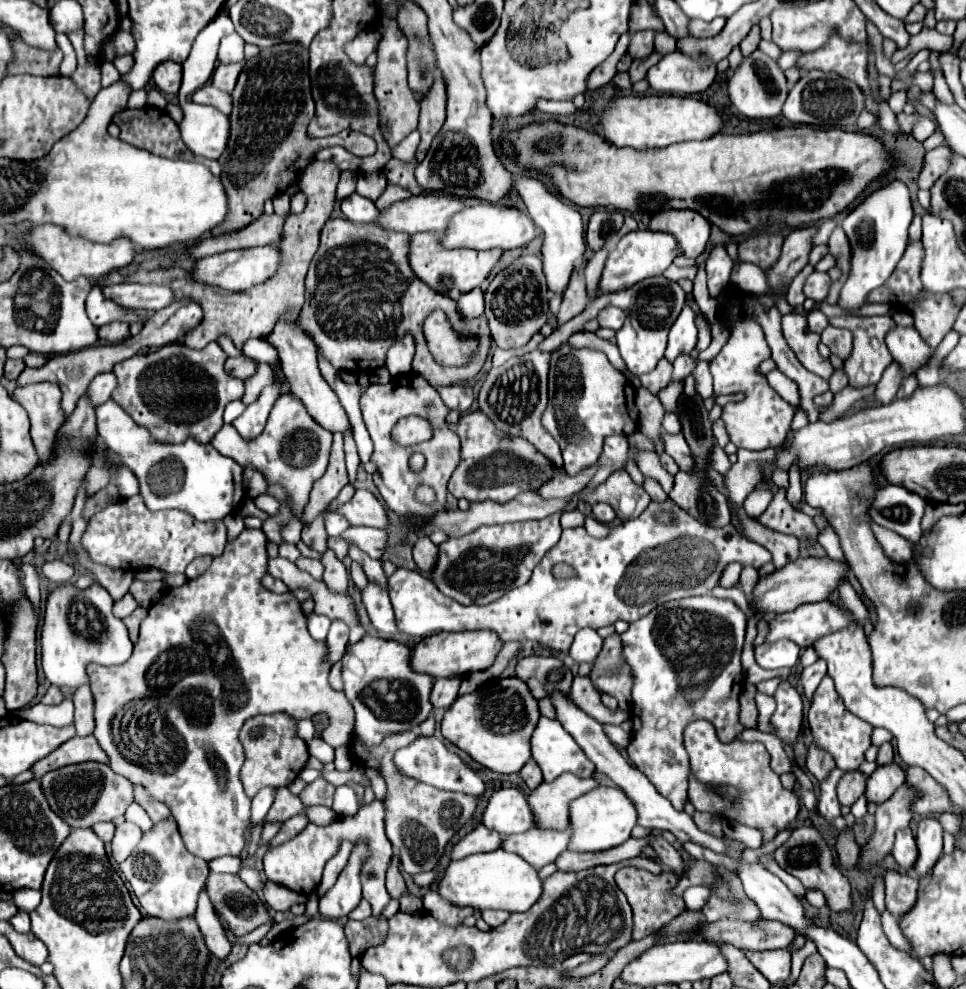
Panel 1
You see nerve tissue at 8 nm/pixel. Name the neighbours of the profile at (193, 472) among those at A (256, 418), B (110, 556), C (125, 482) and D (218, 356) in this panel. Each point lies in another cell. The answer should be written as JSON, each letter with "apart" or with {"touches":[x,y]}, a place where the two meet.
{"A":"apart","B":{"touches":[176,509]},"C":{"touches":[132,472]},"D":{"touches":[150,431]}}

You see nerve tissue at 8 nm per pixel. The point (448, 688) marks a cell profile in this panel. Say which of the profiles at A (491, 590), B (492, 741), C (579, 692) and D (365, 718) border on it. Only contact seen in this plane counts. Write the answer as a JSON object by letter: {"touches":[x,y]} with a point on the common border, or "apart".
{"A":"apart","B":{"touches":[453,702]},"C":"apart","D":{"touches":[430,694]}}

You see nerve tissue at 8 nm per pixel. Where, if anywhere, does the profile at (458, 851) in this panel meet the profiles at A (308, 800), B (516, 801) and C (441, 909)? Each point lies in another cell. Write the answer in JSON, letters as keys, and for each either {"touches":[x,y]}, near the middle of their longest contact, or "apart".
{"A":"apart","B":{"touches":[492,829]},"C":"apart"}

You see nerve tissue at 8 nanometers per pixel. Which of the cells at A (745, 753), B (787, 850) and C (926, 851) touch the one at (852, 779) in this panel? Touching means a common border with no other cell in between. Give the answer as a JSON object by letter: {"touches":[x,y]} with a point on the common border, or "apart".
{"A":"apart","B":"apart","C":"apart"}

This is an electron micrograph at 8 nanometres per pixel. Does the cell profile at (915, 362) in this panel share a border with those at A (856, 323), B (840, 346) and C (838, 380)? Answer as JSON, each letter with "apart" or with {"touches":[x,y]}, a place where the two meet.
{"A":{"touches":[885,341]},"B":"apart","C":"apart"}

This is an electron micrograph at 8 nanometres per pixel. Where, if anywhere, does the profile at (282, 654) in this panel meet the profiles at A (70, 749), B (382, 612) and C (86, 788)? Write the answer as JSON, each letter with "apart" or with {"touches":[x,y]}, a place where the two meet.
{"A":{"touches":[101,747]},"B":"apart","C":{"touches":[120,774]}}

